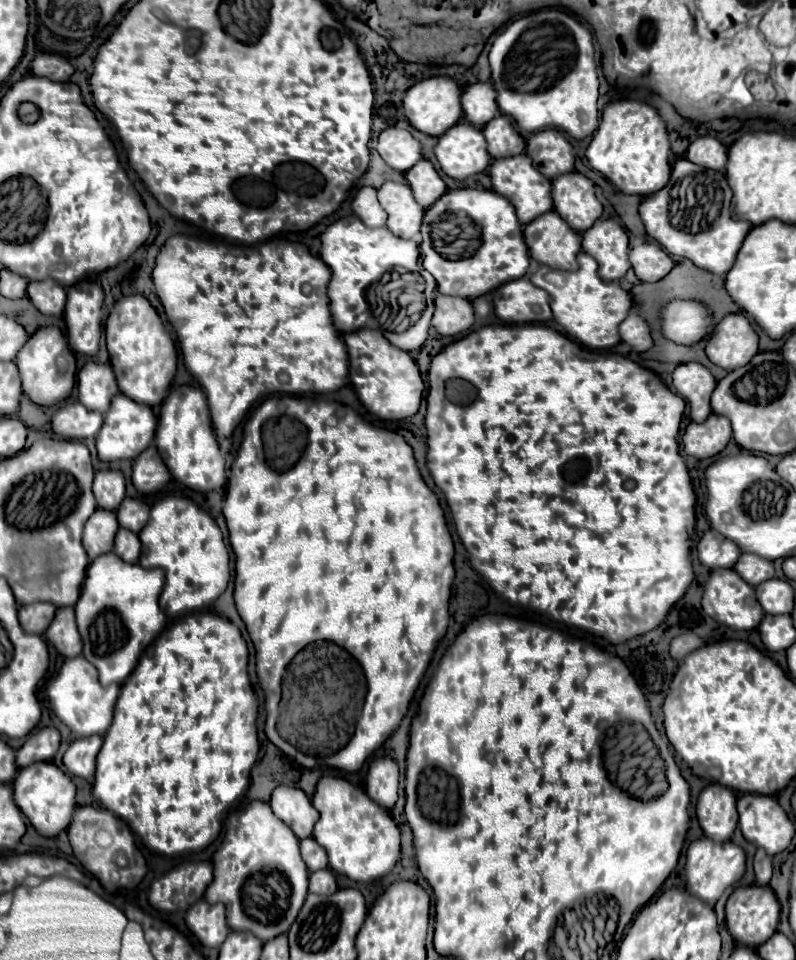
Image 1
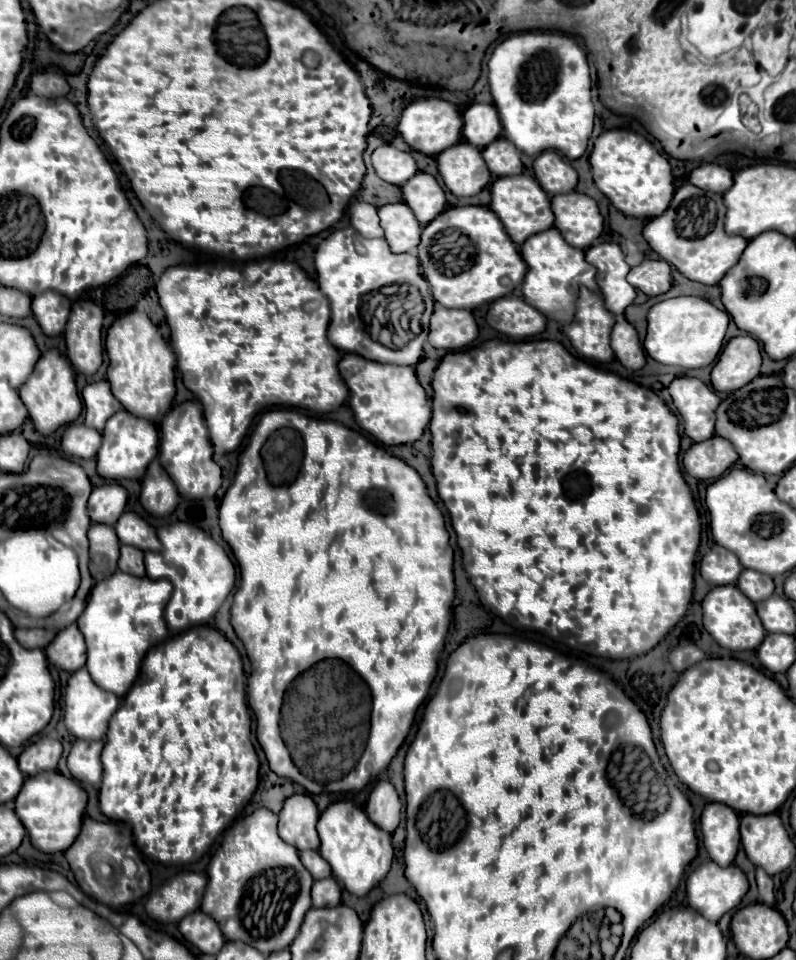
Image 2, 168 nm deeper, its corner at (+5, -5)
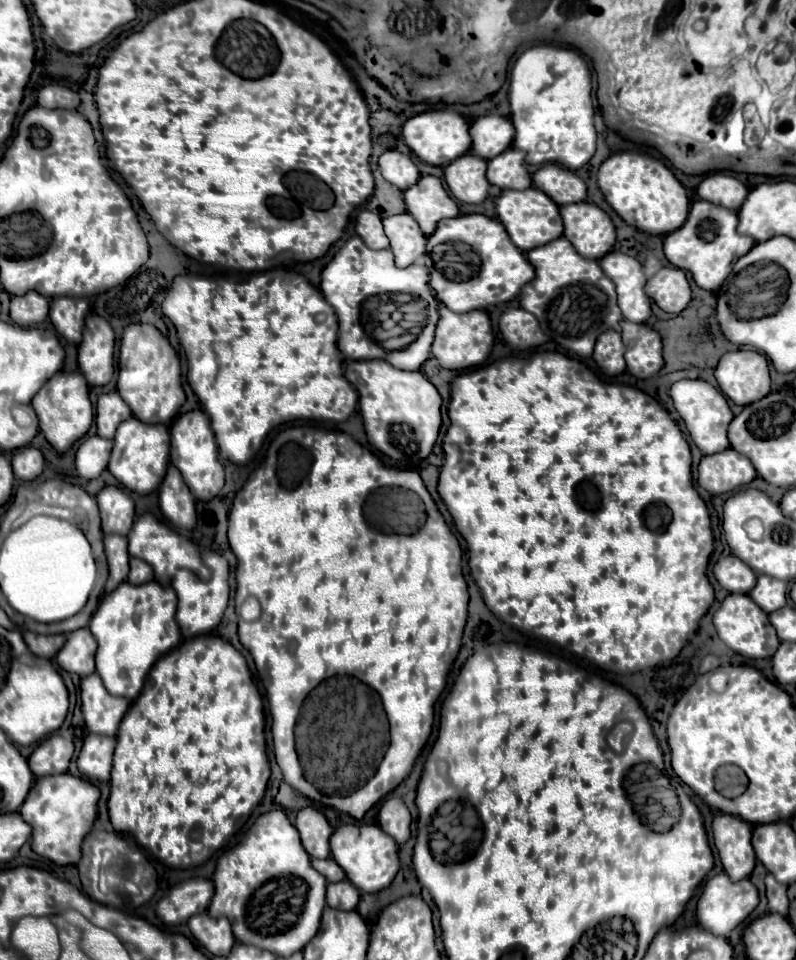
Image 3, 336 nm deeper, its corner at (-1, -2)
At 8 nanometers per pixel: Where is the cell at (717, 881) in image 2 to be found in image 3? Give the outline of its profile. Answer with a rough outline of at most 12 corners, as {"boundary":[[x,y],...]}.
{"boundary":[[711,877],[697,901],[703,929],[729,939],[759,905],[749,879]]}

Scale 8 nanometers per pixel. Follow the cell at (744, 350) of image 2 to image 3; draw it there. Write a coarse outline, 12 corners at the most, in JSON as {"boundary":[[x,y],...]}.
{"boundary":[[725,353],[721,393],[741,407],[771,393],[767,359]]}

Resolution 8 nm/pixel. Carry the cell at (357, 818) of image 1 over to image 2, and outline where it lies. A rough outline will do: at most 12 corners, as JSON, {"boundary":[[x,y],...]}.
{"boundary":[[349,800],[319,816],[319,852],[355,896],[393,862],[391,834]]}

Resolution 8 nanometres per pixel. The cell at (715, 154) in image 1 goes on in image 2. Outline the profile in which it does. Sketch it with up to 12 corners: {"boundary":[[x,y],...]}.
{"boundary":[[699,164],[689,174],[697,188],[723,194],[733,184],[729,168]]}

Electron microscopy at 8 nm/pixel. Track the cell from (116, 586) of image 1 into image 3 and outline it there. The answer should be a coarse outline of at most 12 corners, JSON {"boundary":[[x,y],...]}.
{"boundary":[[125,581],[89,621],[111,695],[181,643],[175,591]]}

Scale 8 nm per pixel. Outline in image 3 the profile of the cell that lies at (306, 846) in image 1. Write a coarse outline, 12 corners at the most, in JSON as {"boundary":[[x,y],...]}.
{"boundary":[[313,859],[311,865],[331,883],[343,881],[343,869],[329,859]]}

